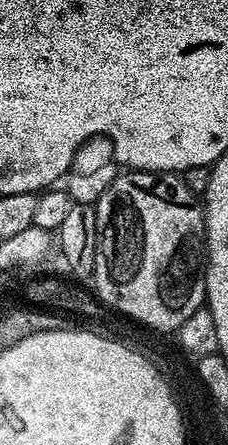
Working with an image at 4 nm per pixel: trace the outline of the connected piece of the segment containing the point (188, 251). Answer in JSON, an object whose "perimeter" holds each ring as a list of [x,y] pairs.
{"perimeter":[[[165,171],[119,173],[104,189],[94,208],[96,213],[96,265],[92,290],[106,307],[113,305],[137,316],[146,329],[168,333],[175,324],[184,325],[206,302],[206,212],[183,176]]]}

